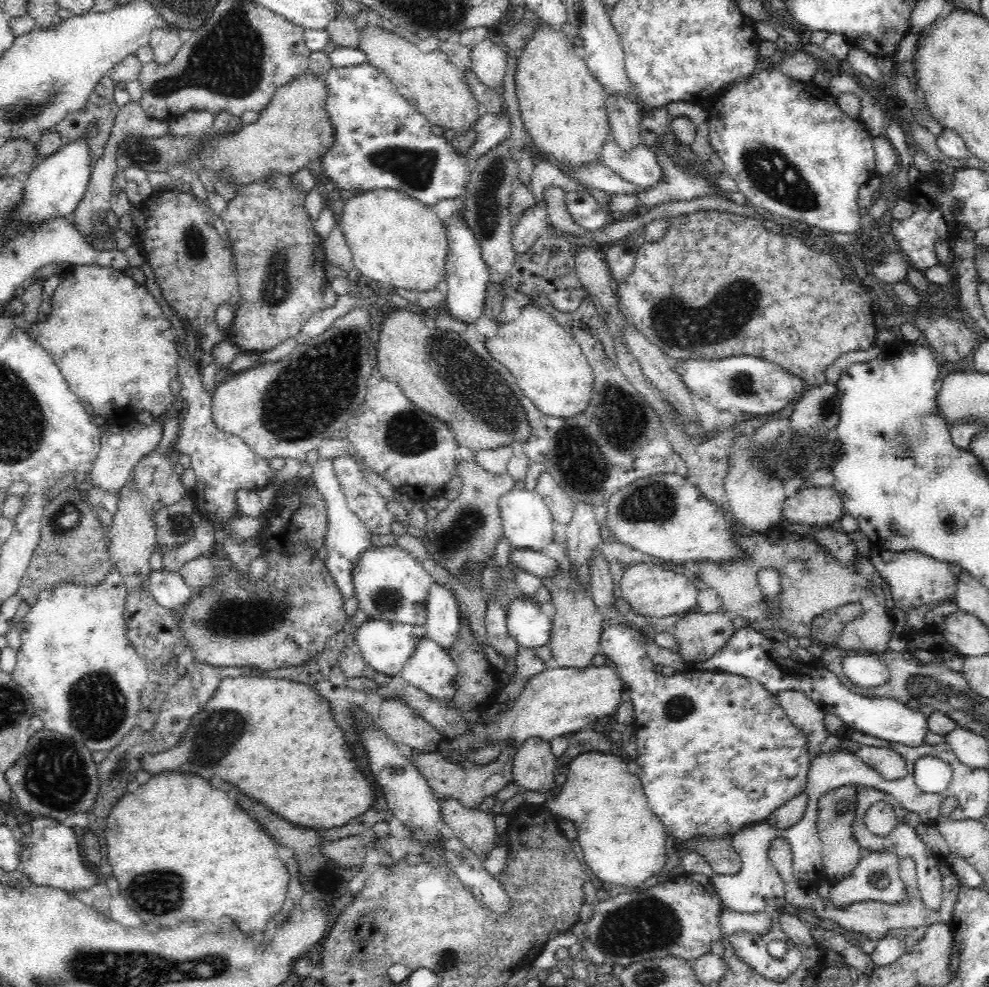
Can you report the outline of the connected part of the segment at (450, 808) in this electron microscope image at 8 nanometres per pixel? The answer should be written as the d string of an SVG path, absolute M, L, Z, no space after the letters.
M444 798L440 801L440 815L456 838L481 859L494 848L497 833L491 813L464 808L455 798Z

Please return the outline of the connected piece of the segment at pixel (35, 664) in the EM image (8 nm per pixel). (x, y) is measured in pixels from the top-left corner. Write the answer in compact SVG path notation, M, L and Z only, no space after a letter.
M114 561L110 564L109 571L98 582L90 582L89 585L79 585L74 581L58 582L56 586L42 589L37 594L37 600L30 607L30 611L21 620L21 645L17 650L17 663L11 672L14 683L19 684L25 691L28 691L32 701L35 715L43 722L43 728L47 730L56 730L62 736L72 736L72 739L80 741L86 748L92 752L98 750L112 750L120 740L131 735L132 728L137 726L138 716L140 716L140 692L144 690L148 682L148 669L144 660L138 656L130 646L130 641L126 637L126 621L124 621L124 608L127 602L128 591L124 585L123 575L116 568Z

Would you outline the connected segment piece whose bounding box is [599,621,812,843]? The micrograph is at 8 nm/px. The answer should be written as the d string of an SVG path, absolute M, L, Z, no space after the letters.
M615 621L612 625L602 630L599 646L601 652L616 669L616 673L623 682L626 692L625 698L632 701L635 712L633 722L636 724L636 751L638 756L636 758L636 764L638 764L636 774L638 774L638 778L640 778L640 782L644 786L644 792L648 796L650 808L662 820L668 835L674 836L678 843L684 843L696 837L697 834L703 834L711 838L728 834L728 837L731 838L742 827L758 821L766 821L778 806L805 790L812 759L811 753L808 752L808 739L796 728L796 725L792 724L774 693L766 690L756 679L744 678L727 672L716 672L714 669L701 671L700 669L690 668L684 673L675 672L672 676L665 676L664 672L660 672L660 668L656 668L656 664L652 663L652 658L648 656L645 645L640 641L642 635L643 632L637 628Z

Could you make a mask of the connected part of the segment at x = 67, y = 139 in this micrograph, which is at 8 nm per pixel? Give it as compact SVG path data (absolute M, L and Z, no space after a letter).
M108 75L100 77L91 92L90 102L86 102L85 104L86 107L82 108L80 112L67 114L66 118L64 118L60 124L52 128L52 130L60 135L64 145L70 144L70 142L74 142L74 140L78 140L78 138L85 136L90 151L89 161L92 165L99 158L102 158L105 144L108 142L112 126L120 110L116 101L114 101L114 90L117 86L118 84Z

